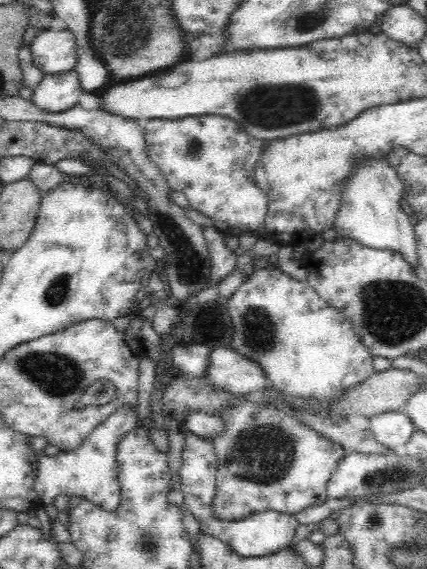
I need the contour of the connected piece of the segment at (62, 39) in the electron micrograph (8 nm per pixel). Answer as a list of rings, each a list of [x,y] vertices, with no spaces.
[[[68,29],[38,31],[30,44],[32,62],[44,75],[70,72],[77,63],[77,44]]]

